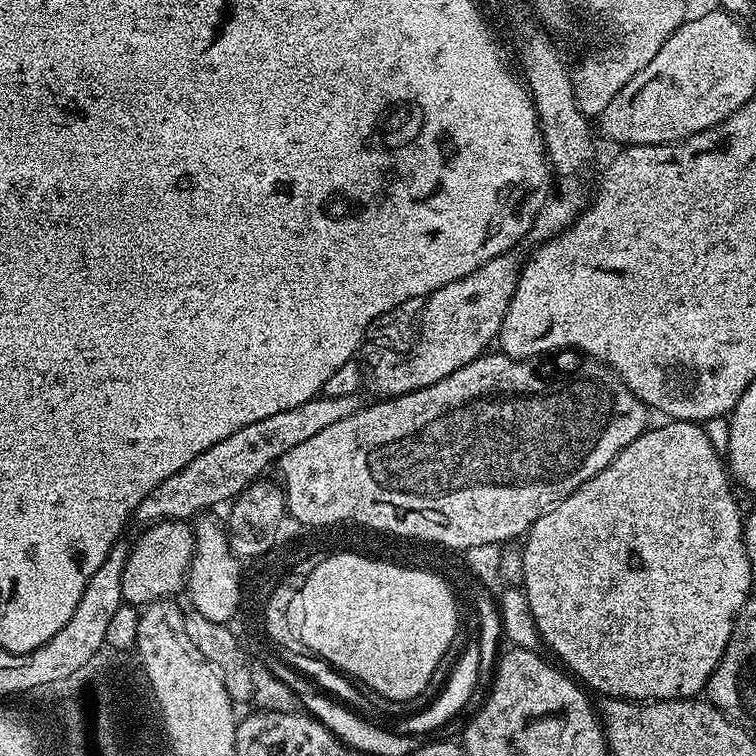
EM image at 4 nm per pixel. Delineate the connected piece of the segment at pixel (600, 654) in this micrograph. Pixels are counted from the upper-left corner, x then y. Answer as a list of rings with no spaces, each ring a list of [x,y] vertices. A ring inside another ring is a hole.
[[[669,419],[661,428],[649,427],[638,438],[634,438],[634,442],[623,448],[601,472],[578,486],[574,494],[559,500],[528,529],[522,540],[522,587],[530,602],[530,614],[534,614],[541,641],[552,647],[551,655],[581,685],[587,686],[593,693],[601,692],[604,698],[633,702],[686,700],[699,697],[707,689],[708,679],[730,642],[736,615],[748,600],[754,584],[750,562],[746,558],[742,511],[736,505],[736,496],[731,487],[733,485],[725,461],[721,453],[710,446],[710,438],[706,438],[703,427],[691,420]]]

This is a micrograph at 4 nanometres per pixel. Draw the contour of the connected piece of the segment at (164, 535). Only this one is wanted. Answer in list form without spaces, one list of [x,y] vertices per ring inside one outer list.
[[[160,520],[157,524],[147,525],[141,532],[144,533],[136,541],[134,539],[131,541],[126,566],[122,570],[122,601],[125,605],[143,606],[155,600],[175,597],[177,595],[175,592],[185,587],[188,567],[192,564],[195,533],[191,523],[183,520]]]

